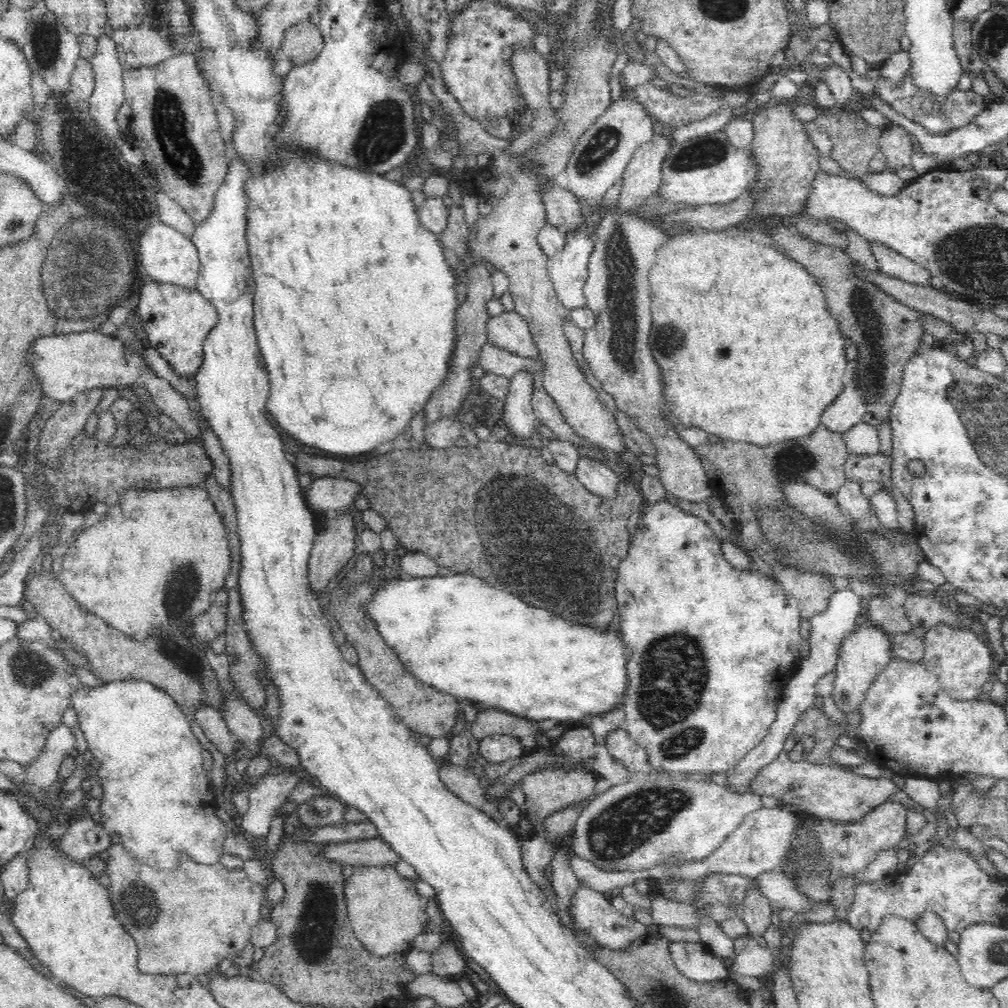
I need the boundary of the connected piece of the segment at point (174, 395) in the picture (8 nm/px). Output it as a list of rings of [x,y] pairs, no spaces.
[[[98,330],[50,335],[30,342],[27,352],[25,362],[40,383],[42,397],[62,404],[74,400],[84,391],[100,386],[130,386],[139,382],[151,394],[157,408],[182,427],[194,442],[199,442],[204,433],[212,431],[201,411],[193,410],[188,399],[175,390],[170,382],[158,377],[148,368],[140,353],[134,354],[124,348],[117,337],[100,333]]]

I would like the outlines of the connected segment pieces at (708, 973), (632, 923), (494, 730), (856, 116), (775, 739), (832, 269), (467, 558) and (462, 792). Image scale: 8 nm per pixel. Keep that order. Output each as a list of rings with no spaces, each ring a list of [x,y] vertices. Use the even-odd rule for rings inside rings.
[[[700,940],[694,942],[673,942],[669,946],[670,957],[676,968],[686,978],[696,982],[716,982],[727,978],[728,963],[720,957],[714,955]]]
[[[579,885],[576,889],[569,914],[574,918],[574,922],[576,922],[574,924],[574,933],[576,930],[587,932],[598,942],[600,947],[612,951],[625,951],[631,947],[634,941],[651,932],[649,927],[646,927],[639,921],[629,919],[621,912],[618,912],[612,906],[610,897],[588,889],[588,887],[582,887],[582,885]]]
[[[487,709],[478,713],[476,721],[471,724],[470,734],[480,742],[485,736],[493,734],[512,736],[521,740],[524,736],[535,738],[537,732],[532,729],[530,720],[525,717],[498,709]]]
[[[837,106],[834,111],[824,113],[812,122],[812,126],[828,135],[828,139],[832,142],[830,158],[836,160],[847,176],[864,180],[871,173],[869,170],[870,161],[876,153],[881,152],[881,131],[867,124],[857,110],[851,107],[840,108]]]
[[[852,589],[840,590],[832,596],[832,602],[828,606],[827,611],[817,614],[816,618],[810,620],[812,625],[812,634],[810,640],[805,643],[805,653],[802,660],[798,664],[798,668],[791,676],[789,683],[785,686],[784,696],[778,701],[778,711],[776,720],[772,724],[768,734],[764,740],[751,750],[742,761],[735,766],[734,776],[729,780],[731,786],[737,790],[738,793],[744,792],[748,788],[748,780],[754,778],[754,774],[762,766],[774,762],[778,755],[782,752],[782,746],[786,742],[788,736],[793,732],[795,724],[798,722],[802,712],[814,707],[815,698],[817,697],[816,683],[819,678],[822,678],[829,672],[835,672],[838,664],[839,650],[842,643],[846,642],[854,630],[858,628],[858,623],[863,619],[860,615],[862,610],[862,599]]]
[[[777,225],[770,230],[769,235],[784,246],[792,259],[803,264],[816,277],[840,333],[857,347],[853,381],[864,393],[867,413],[863,421],[878,429],[880,425],[890,421],[892,407],[901,391],[904,369],[916,356],[920,339],[925,333],[920,312],[896,301],[880,291],[876,285],[856,277],[850,269],[853,260],[844,250],[812,242],[790,226]]]
[[[495,439],[479,442],[475,447],[456,446],[456,450],[426,445],[420,449],[394,449],[381,458],[366,456],[346,462],[298,454],[294,464],[296,473],[311,474],[314,479],[332,477],[360,483],[358,494],[367,500],[370,509],[383,516],[398,544],[412,552],[424,552],[440,567],[480,574],[478,578],[492,586],[518,594],[520,600],[556,612],[574,624],[608,628],[616,616],[614,586],[620,564],[628,557],[632,537],[626,525],[634,512],[643,511],[645,504],[641,491],[624,478],[619,482],[619,495],[604,501],[590,493],[577,475],[564,473],[557,464],[548,465],[536,449]],[[594,544],[596,558],[588,554],[588,548],[594,548]]]
[[[446,764],[446,766],[441,766],[440,778],[466,804],[475,806],[482,812],[489,809],[490,803],[486,799],[485,789],[480,785],[479,777],[468,767]]]

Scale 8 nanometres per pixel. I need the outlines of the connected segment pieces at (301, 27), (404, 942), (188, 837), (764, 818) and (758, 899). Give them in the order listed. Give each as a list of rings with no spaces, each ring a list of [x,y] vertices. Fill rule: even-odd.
[[[309,20],[291,26],[281,44],[280,56],[288,58],[292,68],[313,61],[323,49],[323,36],[319,25]]]
[[[393,865],[355,867],[350,878],[345,880],[345,897],[354,936],[374,956],[386,958],[392,953],[407,954],[412,950],[414,939],[429,928],[426,914],[428,899],[416,890],[416,880],[401,876]]]
[[[118,680],[96,684],[96,686],[81,685],[81,688],[78,688],[76,693],[72,694],[70,704],[71,708],[76,711],[76,715],[78,715],[78,726],[84,733],[89,751],[98,764],[97,784],[102,788],[102,796],[99,800],[101,824],[104,824],[112,832],[112,836],[114,834],[120,839],[119,844],[134,857],[134,861],[141,865],[151,866],[160,871],[168,872],[177,869],[182,855],[188,855],[198,865],[215,865],[220,863],[221,856],[226,853],[224,844],[232,835],[232,826],[216,816],[216,811],[218,810],[217,793],[213,788],[210,777],[208,777],[208,772],[204,768],[204,761],[202,761],[203,746],[192,732],[190,718],[182,713],[175,701],[166,692],[163,692],[146,680]]]
[[[777,805],[775,808],[762,807],[751,812],[732,832],[727,840],[712,854],[700,861],[693,861],[674,871],[671,876],[681,876],[686,881],[695,881],[712,873],[739,874],[758,878],[765,872],[780,869],[793,844],[794,832],[804,812],[800,808]]]
[[[752,889],[743,904],[742,919],[747,924],[748,935],[763,944],[763,936],[771,923],[771,904],[764,894]]]

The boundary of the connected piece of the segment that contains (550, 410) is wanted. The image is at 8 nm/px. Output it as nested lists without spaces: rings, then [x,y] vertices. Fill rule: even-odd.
[[[537,380],[532,384],[531,401],[538,422],[548,426],[556,436],[570,440],[572,444],[576,444],[576,446],[582,448],[582,443],[576,437],[576,433],[566,425],[566,421],[564,421],[564,417],[562,417],[556,401],[544,388],[539,387]]]

